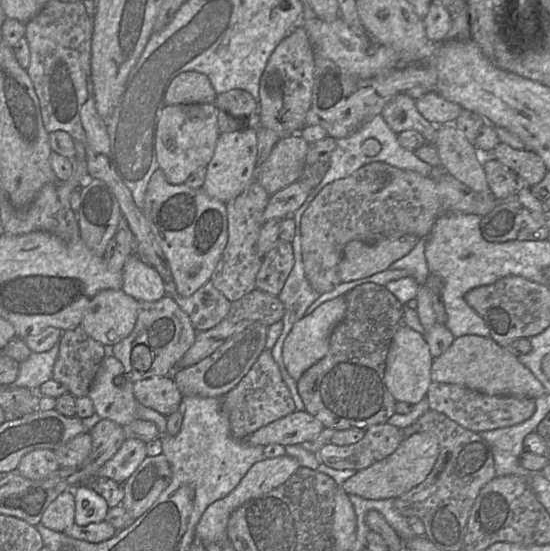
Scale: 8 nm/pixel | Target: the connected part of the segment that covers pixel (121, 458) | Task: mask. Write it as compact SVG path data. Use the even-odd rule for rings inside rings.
M128 438L118 452L97 471L95 477L126 482L147 457L146 444L140 439Z

